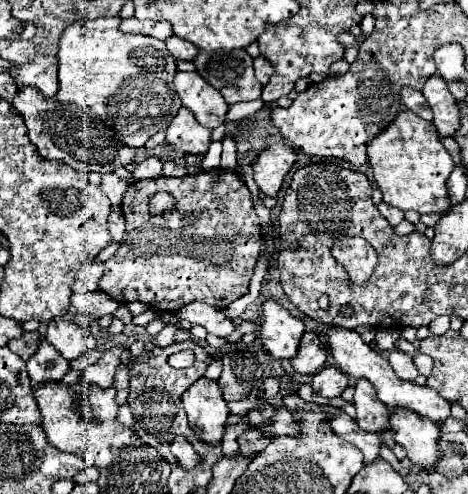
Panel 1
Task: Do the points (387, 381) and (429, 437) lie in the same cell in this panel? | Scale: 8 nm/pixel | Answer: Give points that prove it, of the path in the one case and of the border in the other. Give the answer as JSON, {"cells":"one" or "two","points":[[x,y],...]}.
{"cells":"two","points":[[392,410],[402,409],[412,411],[412,414],[417,414],[418,416],[420,416],[420,418],[430,419],[436,426],[440,426]]}

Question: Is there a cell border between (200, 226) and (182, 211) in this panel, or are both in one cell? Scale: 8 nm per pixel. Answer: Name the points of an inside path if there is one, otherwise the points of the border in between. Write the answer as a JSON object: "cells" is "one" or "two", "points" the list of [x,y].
{"cells":"one","points":[[192,218]]}

